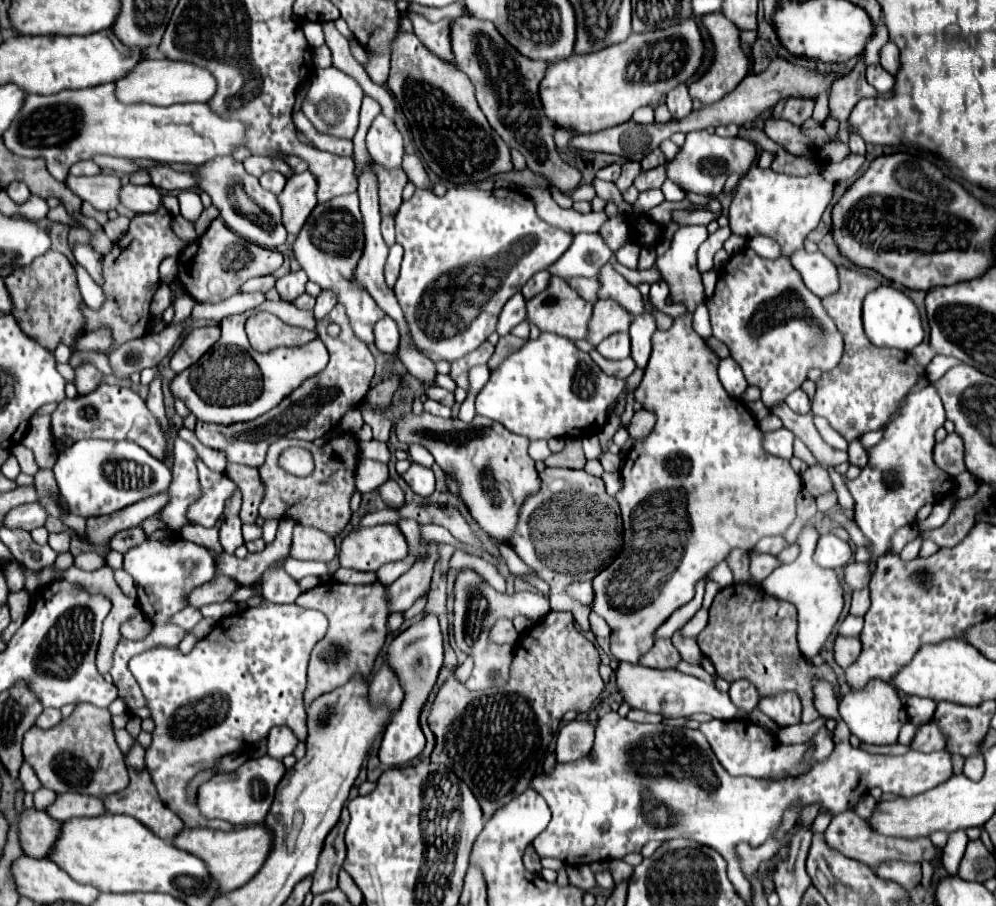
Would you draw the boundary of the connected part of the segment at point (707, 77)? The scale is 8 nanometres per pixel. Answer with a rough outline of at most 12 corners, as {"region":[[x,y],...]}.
{"region":[[721,12],[703,14],[715,54],[689,84],[691,98],[713,104],[745,78],[749,60],[739,30]]}

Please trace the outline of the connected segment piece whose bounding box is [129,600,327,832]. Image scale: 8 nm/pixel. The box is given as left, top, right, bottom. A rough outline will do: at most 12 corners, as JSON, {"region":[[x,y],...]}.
{"region":[[263,600],[131,658],[161,800],[273,726],[303,742],[327,618]]}

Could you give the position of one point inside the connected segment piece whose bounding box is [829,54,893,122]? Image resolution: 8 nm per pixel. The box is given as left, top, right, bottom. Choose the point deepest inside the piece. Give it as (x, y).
(848, 91)

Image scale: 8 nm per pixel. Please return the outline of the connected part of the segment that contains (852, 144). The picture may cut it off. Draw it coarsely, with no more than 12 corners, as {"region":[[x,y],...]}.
{"region":[[857,132],[847,140],[853,154],[865,154],[865,142]]}

